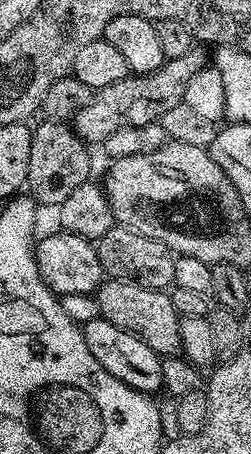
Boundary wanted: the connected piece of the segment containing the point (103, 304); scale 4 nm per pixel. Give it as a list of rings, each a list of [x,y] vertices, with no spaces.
[[[108,278],[96,289],[94,295],[98,302],[100,319],[106,322],[114,322],[114,326],[118,326],[118,330],[126,330],[130,334],[142,338],[142,342],[146,342],[146,346],[150,346],[150,350],[154,350],[161,358],[174,356],[180,352],[181,316],[174,310],[174,302],[167,291],[158,288],[138,286],[138,282],[130,282],[129,280],[114,280]]]

